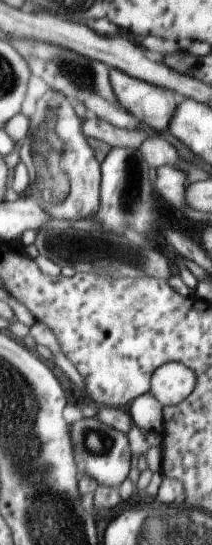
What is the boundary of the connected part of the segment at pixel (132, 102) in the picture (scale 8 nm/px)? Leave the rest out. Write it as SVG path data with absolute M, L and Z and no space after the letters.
M110 68L110 82L115 97L131 115L160 134L169 130L177 109L174 91L145 83L113 68Z

